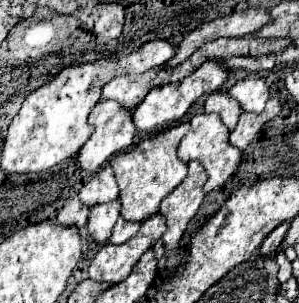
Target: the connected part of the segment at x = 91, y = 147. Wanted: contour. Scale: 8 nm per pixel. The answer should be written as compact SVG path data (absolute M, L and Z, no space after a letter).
M114 100L92 108L88 122L96 130L78 154L78 168L84 174L92 176L110 156L124 152L134 142L136 126L132 124L132 112Z

